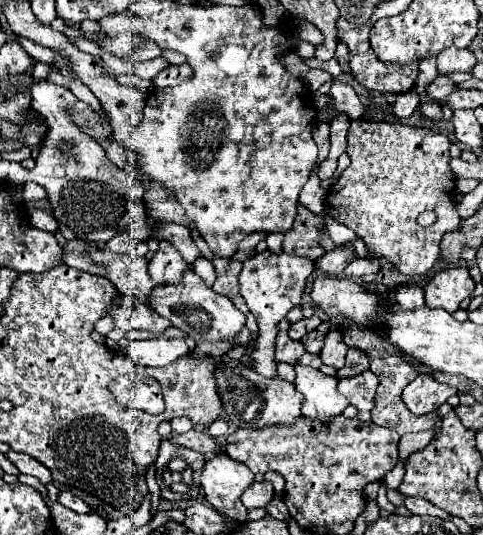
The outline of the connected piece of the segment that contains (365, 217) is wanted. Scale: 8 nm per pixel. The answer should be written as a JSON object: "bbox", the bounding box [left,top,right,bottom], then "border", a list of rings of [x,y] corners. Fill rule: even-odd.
{"bbox":[284,119,460,277],"border":[[[354,119],[350,123],[348,131],[348,155],[350,155],[350,167],[342,171],[338,181],[332,185],[326,197],[326,209],[324,213],[316,215],[308,211],[304,205],[298,205],[298,215],[294,219],[292,229],[284,235],[284,253],[300,255],[318,259],[324,255],[322,245],[318,243],[318,235],[324,235],[328,231],[326,219],[332,217],[334,221],[346,225],[352,229],[374,253],[380,253],[388,257],[392,263],[398,265],[398,269],[406,277],[426,275],[434,261],[440,257],[440,241],[446,233],[456,231],[460,223],[460,215],[456,211],[456,175],[450,169],[450,139],[442,133],[434,133],[428,129],[404,125],[404,123],[388,123],[388,121],[366,121],[366,119]],[[422,211],[434,211],[436,223],[430,227],[420,227],[416,223],[418,215]]]}

